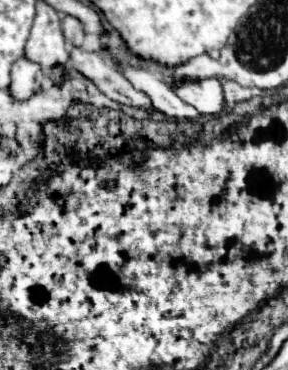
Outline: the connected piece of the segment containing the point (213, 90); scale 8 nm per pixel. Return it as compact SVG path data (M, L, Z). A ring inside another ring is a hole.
M219 79L185 81L183 87L175 89L175 93L203 115L219 115L227 107Z

